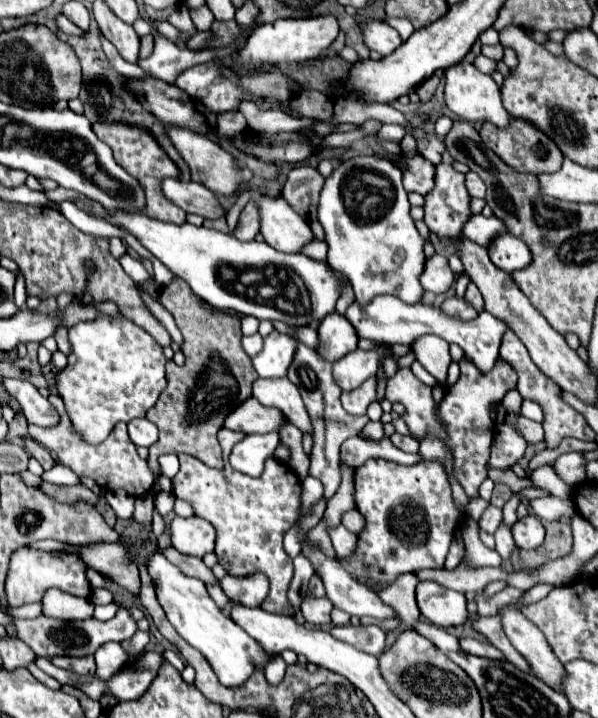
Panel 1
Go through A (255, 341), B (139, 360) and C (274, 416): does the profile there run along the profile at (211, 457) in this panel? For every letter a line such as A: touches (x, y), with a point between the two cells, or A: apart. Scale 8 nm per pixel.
A: touches (243, 348)
B: touches (163, 389)
C: touches (235, 408)

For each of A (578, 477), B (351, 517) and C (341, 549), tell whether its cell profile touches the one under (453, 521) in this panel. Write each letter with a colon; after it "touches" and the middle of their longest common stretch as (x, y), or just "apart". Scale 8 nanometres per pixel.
A: apart
B: touches (363, 518)
C: touches (354, 552)

